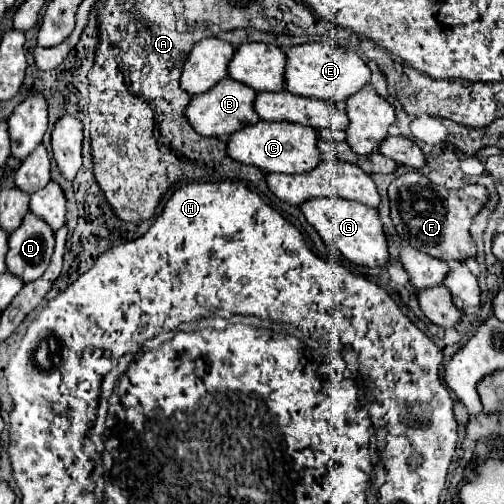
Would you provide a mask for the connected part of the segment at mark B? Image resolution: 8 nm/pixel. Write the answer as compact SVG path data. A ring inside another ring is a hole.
M227 76L221 82L217 82L211 90L191 96L191 100L185 108L185 118L189 120L189 124L193 126L193 130L197 134L229 140L231 132L243 128L245 124L255 124L259 120L259 116L253 110L253 98L255 98L255 92L249 86L239 84L237 80Z

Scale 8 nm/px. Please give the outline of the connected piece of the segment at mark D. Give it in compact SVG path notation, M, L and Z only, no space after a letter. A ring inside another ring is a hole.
M27 212L23 224L9 234L7 270L25 282L33 282L49 266L53 246L51 226L33 212Z

